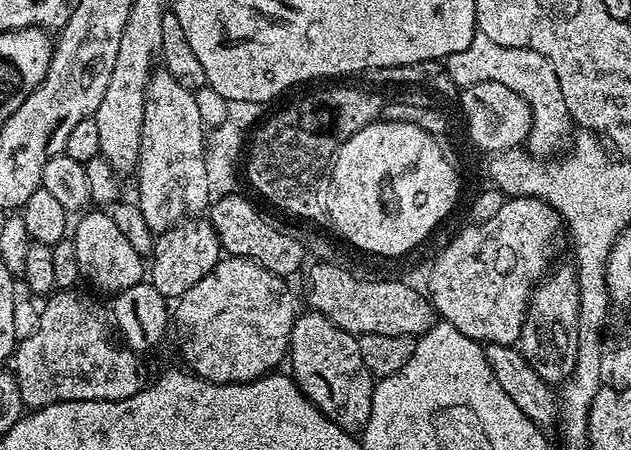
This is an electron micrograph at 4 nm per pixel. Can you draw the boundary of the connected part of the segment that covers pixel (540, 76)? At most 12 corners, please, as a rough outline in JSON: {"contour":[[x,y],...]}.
{"contour":[[478,33],[449,56],[461,89],[499,81],[527,101],[529,154],[553,157],[571,128],[543,53]]}

